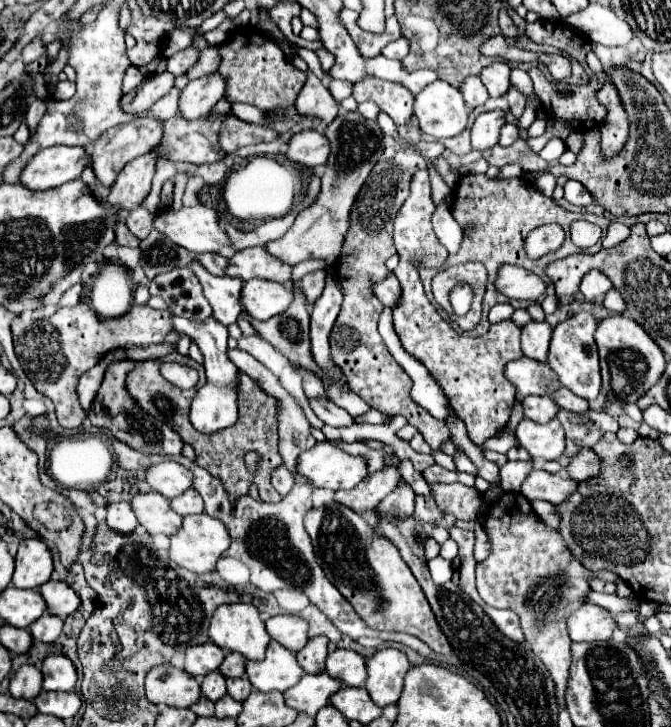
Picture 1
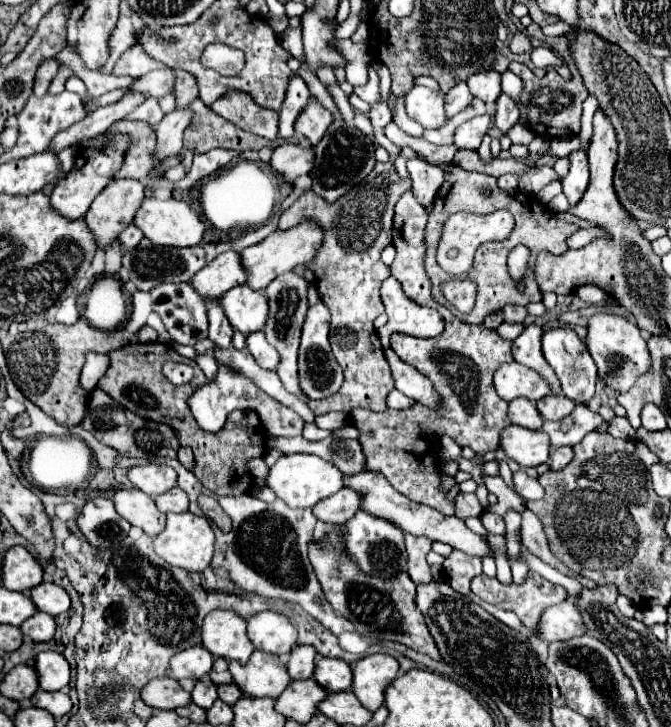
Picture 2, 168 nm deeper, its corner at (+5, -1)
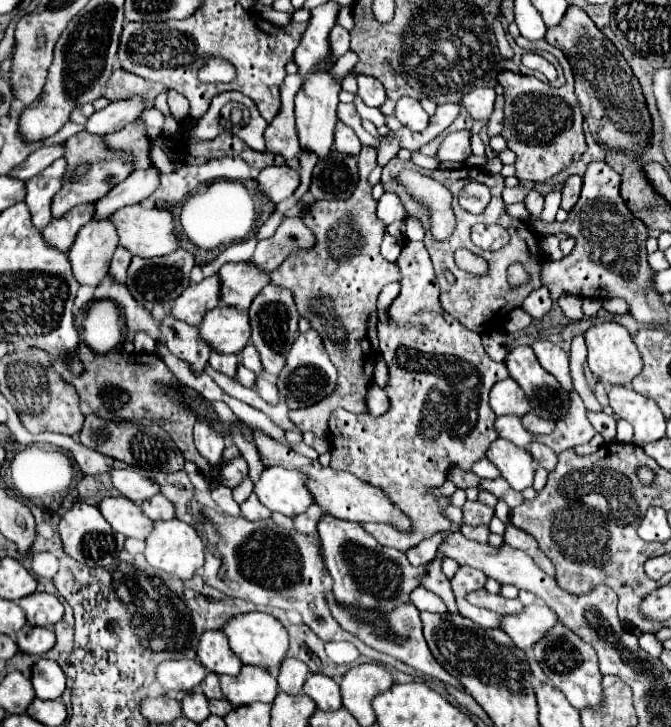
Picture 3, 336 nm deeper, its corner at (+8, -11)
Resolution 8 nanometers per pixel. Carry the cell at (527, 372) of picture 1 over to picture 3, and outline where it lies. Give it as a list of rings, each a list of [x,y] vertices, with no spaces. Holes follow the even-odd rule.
[[[506,378],[492,386],[490,408],[496,412],[496,416],[502,416],[502,414],[524,416],[530,412],[530,402],[524,396],[524,390],[516,384],[516,380]]]

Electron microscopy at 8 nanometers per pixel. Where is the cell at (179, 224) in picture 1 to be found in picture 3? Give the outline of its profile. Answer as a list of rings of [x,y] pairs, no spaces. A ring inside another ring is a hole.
[[[140,204],[136,206],[124,206],[112,214],[112,222],[118,228],[120,236],[120,246],[130,250],[132,254],[140,258],[154,258],[154,256],[164,256],[170,254],[172,250],[180,248],[182,238],[176,234],[176,220],[170,210],[158,210],[158,208],[144,208]]]

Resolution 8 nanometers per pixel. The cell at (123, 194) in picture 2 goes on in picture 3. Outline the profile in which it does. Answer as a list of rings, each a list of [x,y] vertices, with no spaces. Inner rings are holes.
[[[110,218],[90,220],[80,228],[76,242],[68,250],[72,272],[80,284],[98,286],[108,274],[108,264],[118,248],[116,226]]]

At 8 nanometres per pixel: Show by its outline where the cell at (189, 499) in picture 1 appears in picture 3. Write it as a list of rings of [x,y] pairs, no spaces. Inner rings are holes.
[[[156,494],[154,498],[142,502],[140,508],[144,510],[144,514],[150,520],[172,520],[172,518],[176,518],[174,504],[164,494]]]

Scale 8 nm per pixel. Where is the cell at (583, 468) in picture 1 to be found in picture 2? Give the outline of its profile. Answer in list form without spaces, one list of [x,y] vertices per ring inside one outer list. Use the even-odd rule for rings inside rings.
[[[559,446],[559,448],[551,448],[551,470],[561,470],[567,466],[567,462],[571,462],[571,456],[573,456],[573,450],[569,446]]]

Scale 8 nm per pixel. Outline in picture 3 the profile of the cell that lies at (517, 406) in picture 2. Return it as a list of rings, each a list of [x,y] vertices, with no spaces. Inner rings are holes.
[[[508,414],[498,416],[496,430],[498,430],[500,438],[506,438],[520,448],[528,448],[528,444],[532,444],[532,440],[534,440],[534,436],[522,426],[520,416],[508,416]]]

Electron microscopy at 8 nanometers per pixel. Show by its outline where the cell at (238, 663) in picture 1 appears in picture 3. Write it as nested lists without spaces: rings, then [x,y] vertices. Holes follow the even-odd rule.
[[[210,672],[210,674],[204,678],[204,682],[200,684],[200,690],[202,690],[202,694],[204,694],[206,698],[220,698],[220,696],[222,696],[220,678],[218,678],[214,672]]]

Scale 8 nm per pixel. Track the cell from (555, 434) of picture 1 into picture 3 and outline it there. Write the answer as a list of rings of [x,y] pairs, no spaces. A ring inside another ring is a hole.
[[[494,440],[486,452],[488,460],[498,466],[502,472],[502,478],[516,490],[524,490],[532,486],[536,464],[532,460],[532,454],[524,448],[516,448],[510,440]]]

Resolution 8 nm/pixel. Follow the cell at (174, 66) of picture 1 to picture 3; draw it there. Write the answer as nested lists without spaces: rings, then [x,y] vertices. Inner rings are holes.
[[[144,96],[116,100],[116,102],[110,102],[106,108],[94,112],[90,116],[90,120],[86,122],[86,130],[92,134],[100,134],[100,136],[112,134],[112,132],[124,128],[126,124],[138,120],[142,116],[142,112],[146,112]]]

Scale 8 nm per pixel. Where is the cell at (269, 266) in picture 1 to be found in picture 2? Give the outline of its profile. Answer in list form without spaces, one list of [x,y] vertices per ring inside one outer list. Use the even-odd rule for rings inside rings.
[[[237,252],[219,254],[191,278],[191,286],[203,300],[219,300],[227,290],[243,282],[245,274]]]

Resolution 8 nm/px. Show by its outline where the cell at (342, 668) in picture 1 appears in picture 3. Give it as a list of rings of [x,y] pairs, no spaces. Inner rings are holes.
[[[310,674],[302,692],[310,696],[320,710],[338,710],[342,708],[342,698],[340,698],[340,688],[336,680],[330,676],[320,676],[320,674]]]

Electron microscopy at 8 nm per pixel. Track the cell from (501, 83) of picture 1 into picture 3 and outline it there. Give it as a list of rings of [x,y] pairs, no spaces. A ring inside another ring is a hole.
[[[476,88],[476,90],[468,92],[468,96],[464,96],[462,106],[470,112],[470,116],[474,120],[486,122],[490,118],[490,114],[492,114],[494,100],[496,100],[494,88]]]

